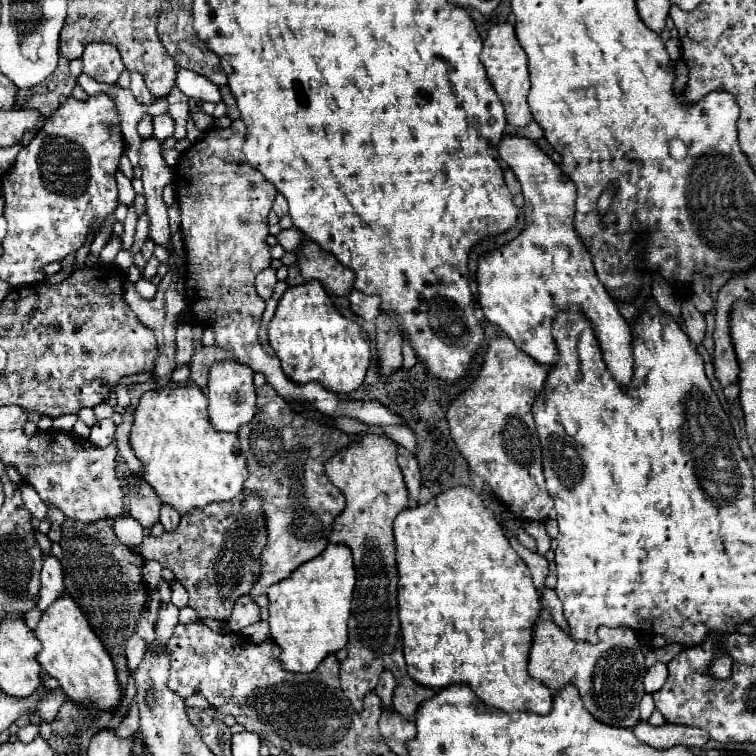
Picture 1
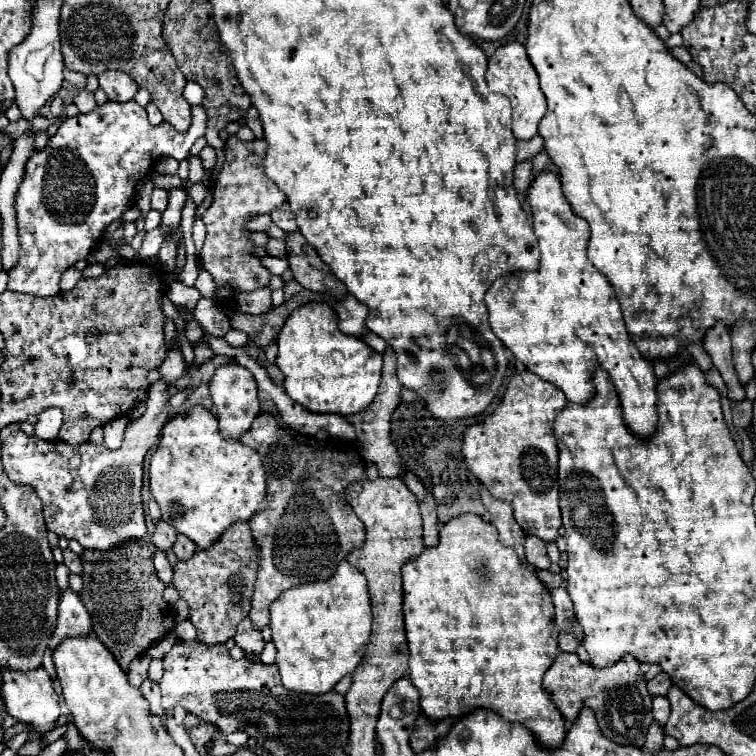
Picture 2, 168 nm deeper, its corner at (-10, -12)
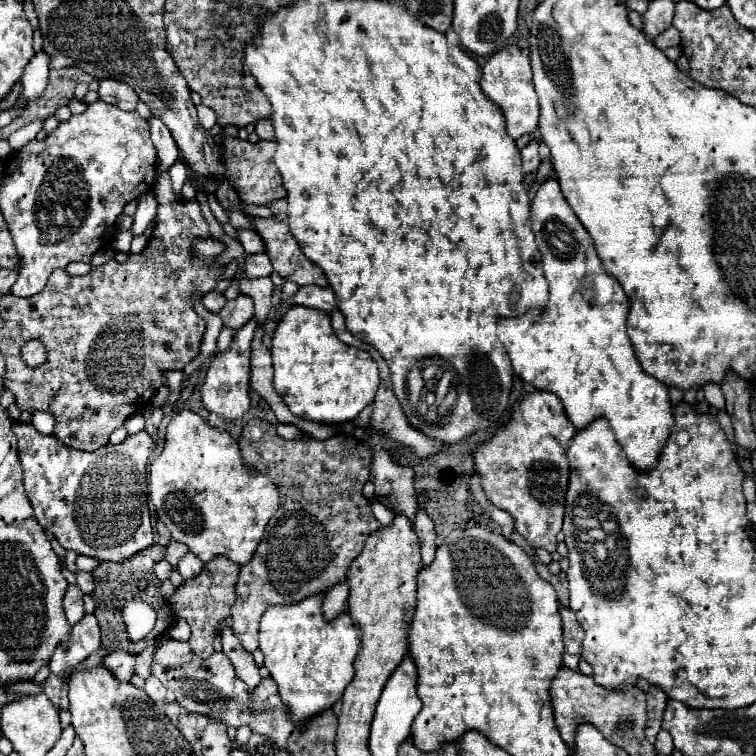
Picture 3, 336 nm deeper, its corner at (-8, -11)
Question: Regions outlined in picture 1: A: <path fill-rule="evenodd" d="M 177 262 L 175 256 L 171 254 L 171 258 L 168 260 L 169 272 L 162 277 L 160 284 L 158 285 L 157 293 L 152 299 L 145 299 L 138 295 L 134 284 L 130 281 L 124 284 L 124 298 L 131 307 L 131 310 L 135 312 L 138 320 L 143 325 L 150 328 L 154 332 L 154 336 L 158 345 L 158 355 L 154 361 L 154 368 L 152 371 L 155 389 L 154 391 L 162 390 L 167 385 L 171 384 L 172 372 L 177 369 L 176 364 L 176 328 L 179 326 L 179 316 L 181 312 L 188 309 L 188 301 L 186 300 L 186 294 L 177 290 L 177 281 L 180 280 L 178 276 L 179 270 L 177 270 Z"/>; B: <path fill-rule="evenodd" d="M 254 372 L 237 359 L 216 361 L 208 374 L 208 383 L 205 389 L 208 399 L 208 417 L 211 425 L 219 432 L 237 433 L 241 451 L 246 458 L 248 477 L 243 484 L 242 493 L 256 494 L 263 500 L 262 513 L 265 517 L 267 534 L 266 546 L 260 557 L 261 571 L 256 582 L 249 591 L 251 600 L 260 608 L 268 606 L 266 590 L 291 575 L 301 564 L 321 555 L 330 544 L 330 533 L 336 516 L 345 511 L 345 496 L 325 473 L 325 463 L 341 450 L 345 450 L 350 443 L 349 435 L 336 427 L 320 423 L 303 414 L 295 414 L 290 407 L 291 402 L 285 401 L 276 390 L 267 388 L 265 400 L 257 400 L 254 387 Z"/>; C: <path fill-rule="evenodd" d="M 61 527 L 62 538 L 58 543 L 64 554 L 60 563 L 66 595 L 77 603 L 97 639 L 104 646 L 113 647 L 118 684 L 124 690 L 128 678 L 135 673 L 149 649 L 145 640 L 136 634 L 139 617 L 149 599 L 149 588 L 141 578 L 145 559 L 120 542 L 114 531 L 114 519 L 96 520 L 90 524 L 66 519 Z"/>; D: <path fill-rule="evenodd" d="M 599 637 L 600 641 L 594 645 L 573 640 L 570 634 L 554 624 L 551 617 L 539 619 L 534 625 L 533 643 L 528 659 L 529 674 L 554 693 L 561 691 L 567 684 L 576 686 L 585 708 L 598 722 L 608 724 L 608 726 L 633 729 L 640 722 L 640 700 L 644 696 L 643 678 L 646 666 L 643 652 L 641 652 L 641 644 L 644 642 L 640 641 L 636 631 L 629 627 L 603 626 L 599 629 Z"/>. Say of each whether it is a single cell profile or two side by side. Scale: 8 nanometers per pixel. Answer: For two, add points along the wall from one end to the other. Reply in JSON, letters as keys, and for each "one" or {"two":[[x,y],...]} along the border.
{"A":"one","B":{"two":[[257,406],[255,414],[236,432]]},"C":{"two":[[135,633],[126,641],[123,647],[126,666],[130,674]]},"D":"one"}

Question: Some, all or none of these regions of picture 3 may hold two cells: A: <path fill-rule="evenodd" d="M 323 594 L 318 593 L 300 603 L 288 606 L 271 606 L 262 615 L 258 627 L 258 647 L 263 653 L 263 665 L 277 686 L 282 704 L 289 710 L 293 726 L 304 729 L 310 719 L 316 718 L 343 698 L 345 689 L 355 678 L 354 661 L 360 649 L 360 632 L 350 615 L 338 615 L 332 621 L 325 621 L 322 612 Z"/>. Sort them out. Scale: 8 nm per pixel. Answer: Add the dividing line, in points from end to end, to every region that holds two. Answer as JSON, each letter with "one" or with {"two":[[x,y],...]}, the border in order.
{"A":"one"}

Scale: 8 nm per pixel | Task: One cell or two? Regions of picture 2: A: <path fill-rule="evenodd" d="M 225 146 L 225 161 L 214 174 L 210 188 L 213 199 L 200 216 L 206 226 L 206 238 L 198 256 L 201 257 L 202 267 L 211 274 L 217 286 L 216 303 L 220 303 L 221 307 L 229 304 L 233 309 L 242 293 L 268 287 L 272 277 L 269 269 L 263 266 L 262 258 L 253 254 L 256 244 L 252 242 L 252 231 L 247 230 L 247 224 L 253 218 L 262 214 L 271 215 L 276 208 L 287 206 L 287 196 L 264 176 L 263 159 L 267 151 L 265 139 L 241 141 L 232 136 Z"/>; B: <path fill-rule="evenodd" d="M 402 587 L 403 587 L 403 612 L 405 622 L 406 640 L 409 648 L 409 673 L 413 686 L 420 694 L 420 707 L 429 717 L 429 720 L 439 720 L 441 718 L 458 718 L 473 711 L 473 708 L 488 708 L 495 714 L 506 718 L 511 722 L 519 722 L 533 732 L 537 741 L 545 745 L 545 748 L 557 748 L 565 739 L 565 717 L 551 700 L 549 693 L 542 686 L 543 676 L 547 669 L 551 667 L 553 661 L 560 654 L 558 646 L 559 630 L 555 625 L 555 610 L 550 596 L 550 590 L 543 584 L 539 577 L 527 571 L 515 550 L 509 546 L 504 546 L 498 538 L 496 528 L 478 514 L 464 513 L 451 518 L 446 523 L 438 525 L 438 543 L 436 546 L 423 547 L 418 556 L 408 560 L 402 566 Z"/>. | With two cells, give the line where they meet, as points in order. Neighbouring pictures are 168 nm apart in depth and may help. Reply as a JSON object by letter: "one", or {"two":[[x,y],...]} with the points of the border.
{"A":"one","B":"one"}

